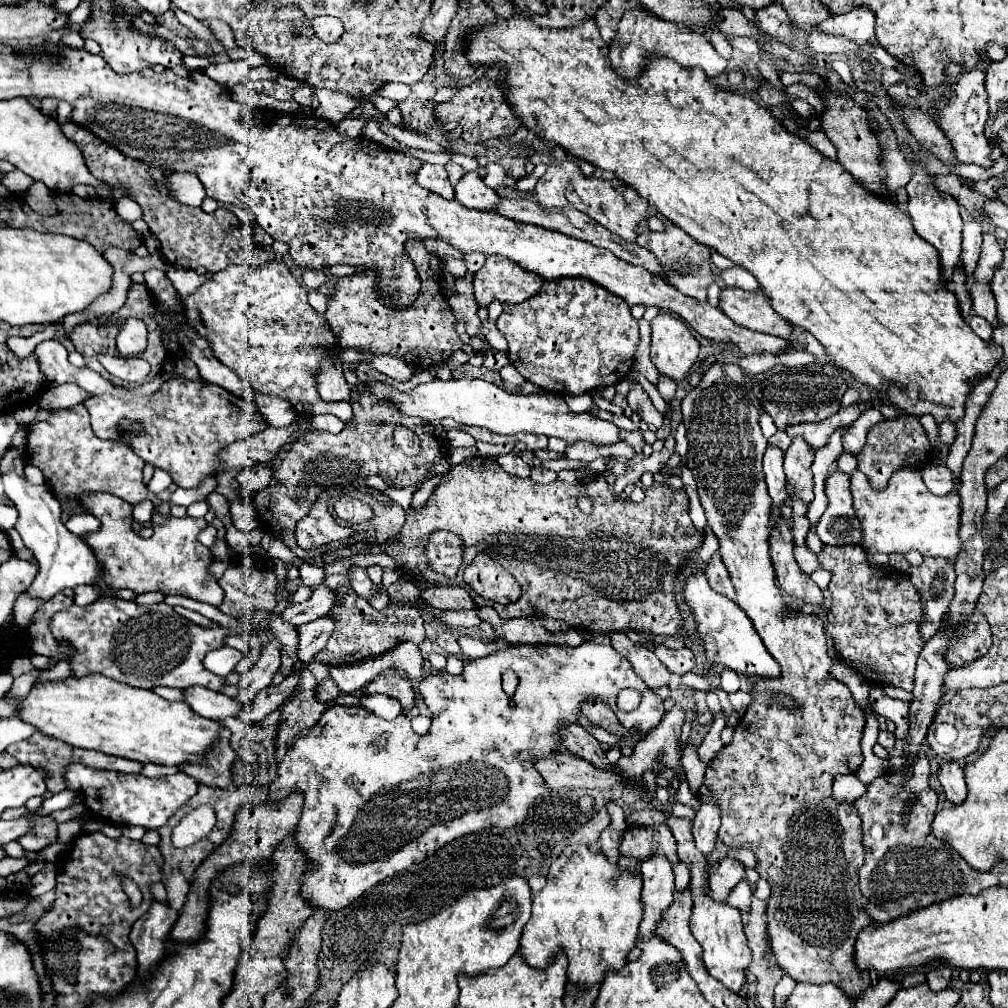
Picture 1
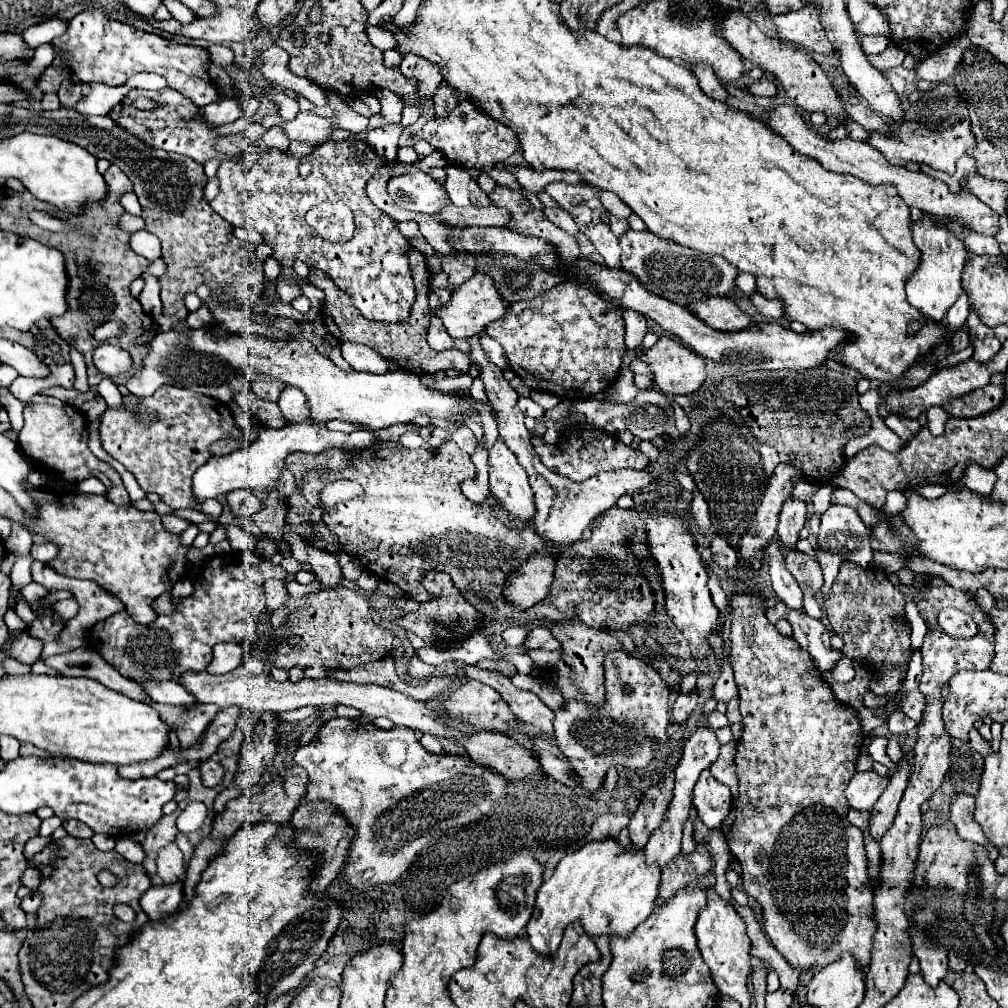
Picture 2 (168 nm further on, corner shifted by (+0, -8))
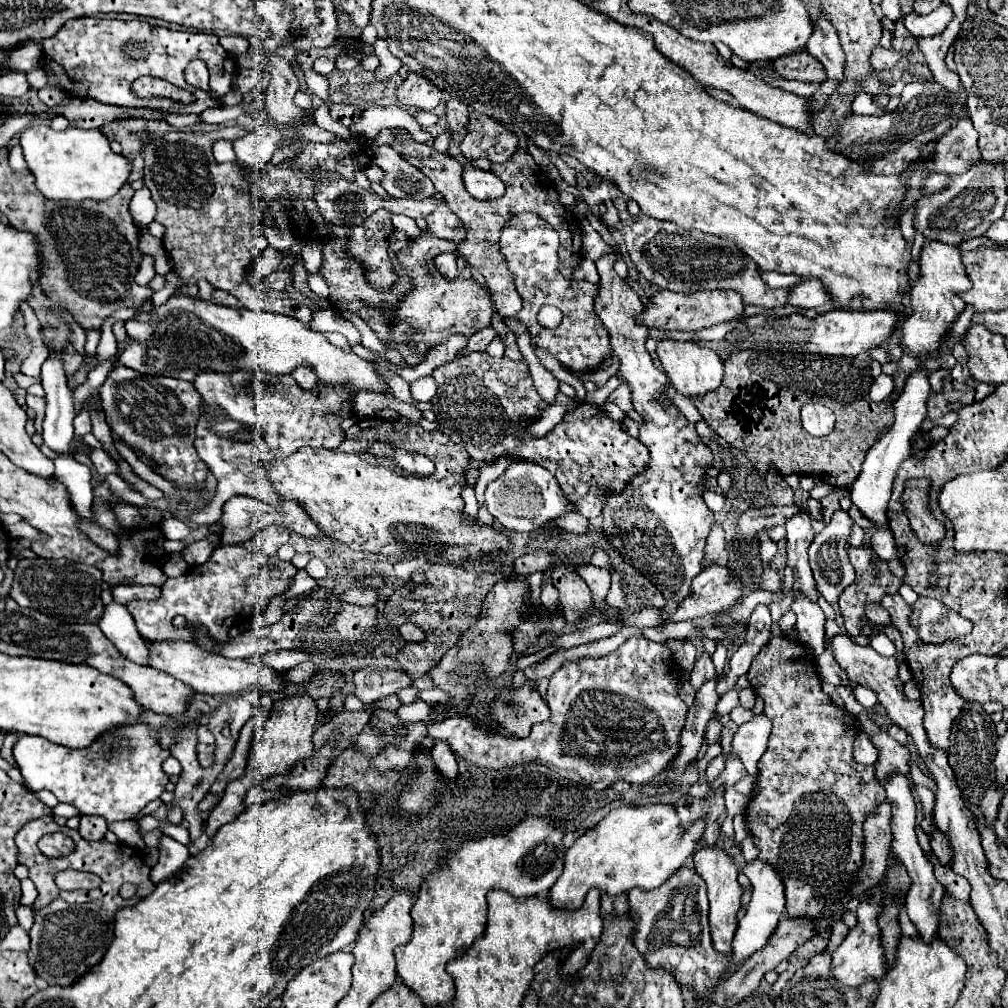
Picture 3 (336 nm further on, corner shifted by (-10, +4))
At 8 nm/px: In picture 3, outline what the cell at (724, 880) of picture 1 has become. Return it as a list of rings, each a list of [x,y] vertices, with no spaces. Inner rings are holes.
[[[681,867],[667,883],[653,891],[633,889],[627,895],[627,917],[635,923],[633,943],[645,957],[651,969],[667,969],[681,987],[691,991],[693,999],[707,997],[709,983],[719,983],[729,973],[731,961],[727,955],[713,949],[709,931],[709,901],[703,879],[689,867]],[[699,983],[699,987],[697,987]]]

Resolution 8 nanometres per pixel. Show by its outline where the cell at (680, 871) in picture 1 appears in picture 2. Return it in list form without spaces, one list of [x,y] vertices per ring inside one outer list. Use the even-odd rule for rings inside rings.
[[[688,819],[684,824],[681,851],[685,853],[685,855],[689,855],[689,853],[693,852],[693,849],[695,849],[695,842],[693,839],[693,820]]]

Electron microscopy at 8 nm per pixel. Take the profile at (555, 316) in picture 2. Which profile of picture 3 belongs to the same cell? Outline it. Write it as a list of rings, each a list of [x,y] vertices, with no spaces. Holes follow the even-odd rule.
[[[519,213],[503,227],[501,233],[501,255],[507,261],[515,289],[523,299],[523,309],[513,317],[527,327],[531,343],[549,351],[565,369],[573,373],[595,371],[611,351],[611,337],[605,331],[601,319],[595,315],[595,297],[599,293],[595,283],[565,279],[559,273],[559,235],[535,213]],[[543,305],[555,305],[563,311],[563,321],[557,329],[545,329],[537,321],[537,313]]]

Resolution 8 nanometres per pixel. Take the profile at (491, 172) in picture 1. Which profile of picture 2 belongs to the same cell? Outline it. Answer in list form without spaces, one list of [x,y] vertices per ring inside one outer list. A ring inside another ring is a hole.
[[[547,207],[547,209],[545,209],[545,213],[547,213],[549,221],[551,221],[551,223],[555,223],[557,227],[561,227],[565,233],[569,233],[569,235],[573,235],[573,237],[579,233],[579,227],[577,227],[577,223],[573,221],[573,217],[571,217],[567,211],[563,211],[563,209],[551,209],[551,207]]]

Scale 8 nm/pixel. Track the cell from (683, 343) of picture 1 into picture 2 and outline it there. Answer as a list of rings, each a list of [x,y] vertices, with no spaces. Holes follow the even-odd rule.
[[[661,337],[645,357],[657,387],[665,395],[691,395],[705,383],[705,361],[677,339]]]

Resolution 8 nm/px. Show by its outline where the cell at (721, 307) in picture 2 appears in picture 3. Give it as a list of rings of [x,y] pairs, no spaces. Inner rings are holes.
[[[659,291],[649,299],[647,309],[637,319],[649,329],[663,331],[699,331],[703,327],[735,321],[743,315],[743,299],[737,291],[693,291],[693,293],[675,293],[675,291]]]

